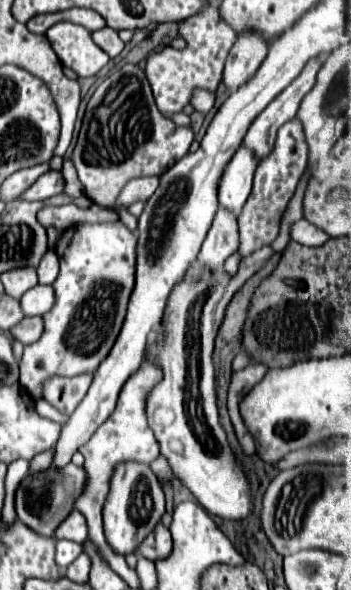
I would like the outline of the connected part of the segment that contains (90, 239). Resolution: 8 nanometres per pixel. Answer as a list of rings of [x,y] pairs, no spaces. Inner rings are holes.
[[[120,220],[70,226],[62,232],[62,242],[54,250],[60,258],[60,274],[52,284],[56,296],[54,308],[42,316],[42,338],[24,346],[20,360],[20,386],[34,400],[42,398],[42,382],[48,376],[96,372],[118,338],[134,288],[136,236]]]

